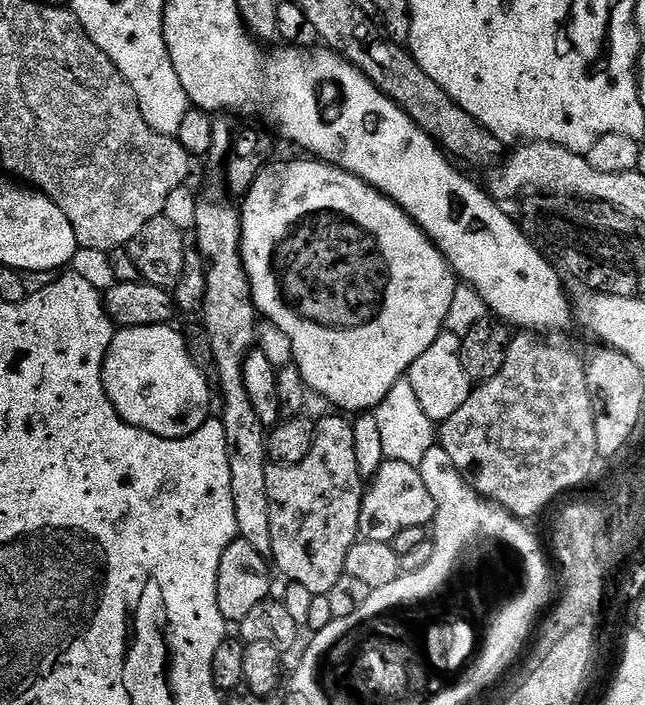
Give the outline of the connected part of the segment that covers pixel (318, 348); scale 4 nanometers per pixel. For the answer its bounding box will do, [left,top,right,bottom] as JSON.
[240,158,458,414]

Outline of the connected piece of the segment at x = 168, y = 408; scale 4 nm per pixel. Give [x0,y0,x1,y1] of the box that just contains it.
[104,324,210,442]

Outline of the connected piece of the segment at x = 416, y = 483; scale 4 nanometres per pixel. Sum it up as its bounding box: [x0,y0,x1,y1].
[360,460,436,544]

